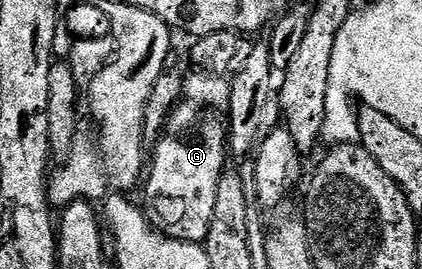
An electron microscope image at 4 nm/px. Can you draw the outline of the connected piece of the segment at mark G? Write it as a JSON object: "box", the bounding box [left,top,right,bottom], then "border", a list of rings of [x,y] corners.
{"box":[145,103,229,242],"border":[[[179,103],[171,111],[153,148],[155,148],[155,154],[152,157],[150,154],[149,172],[145,177],[145,185],[147,181],[145,212],[148,221],[160,233],[173,237],[176,241],[206,242],[209,223],[213,219],[213,203],[217,203],[217,183],[229,159],[229,138],[224,122],[214,112],[198,105]]]}

